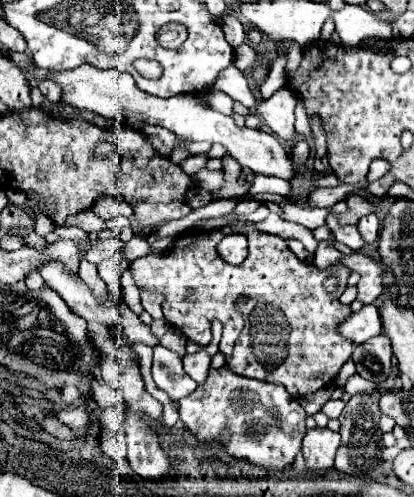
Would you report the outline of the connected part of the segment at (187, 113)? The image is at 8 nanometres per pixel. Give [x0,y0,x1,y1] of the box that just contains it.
[27,58,297,180]

